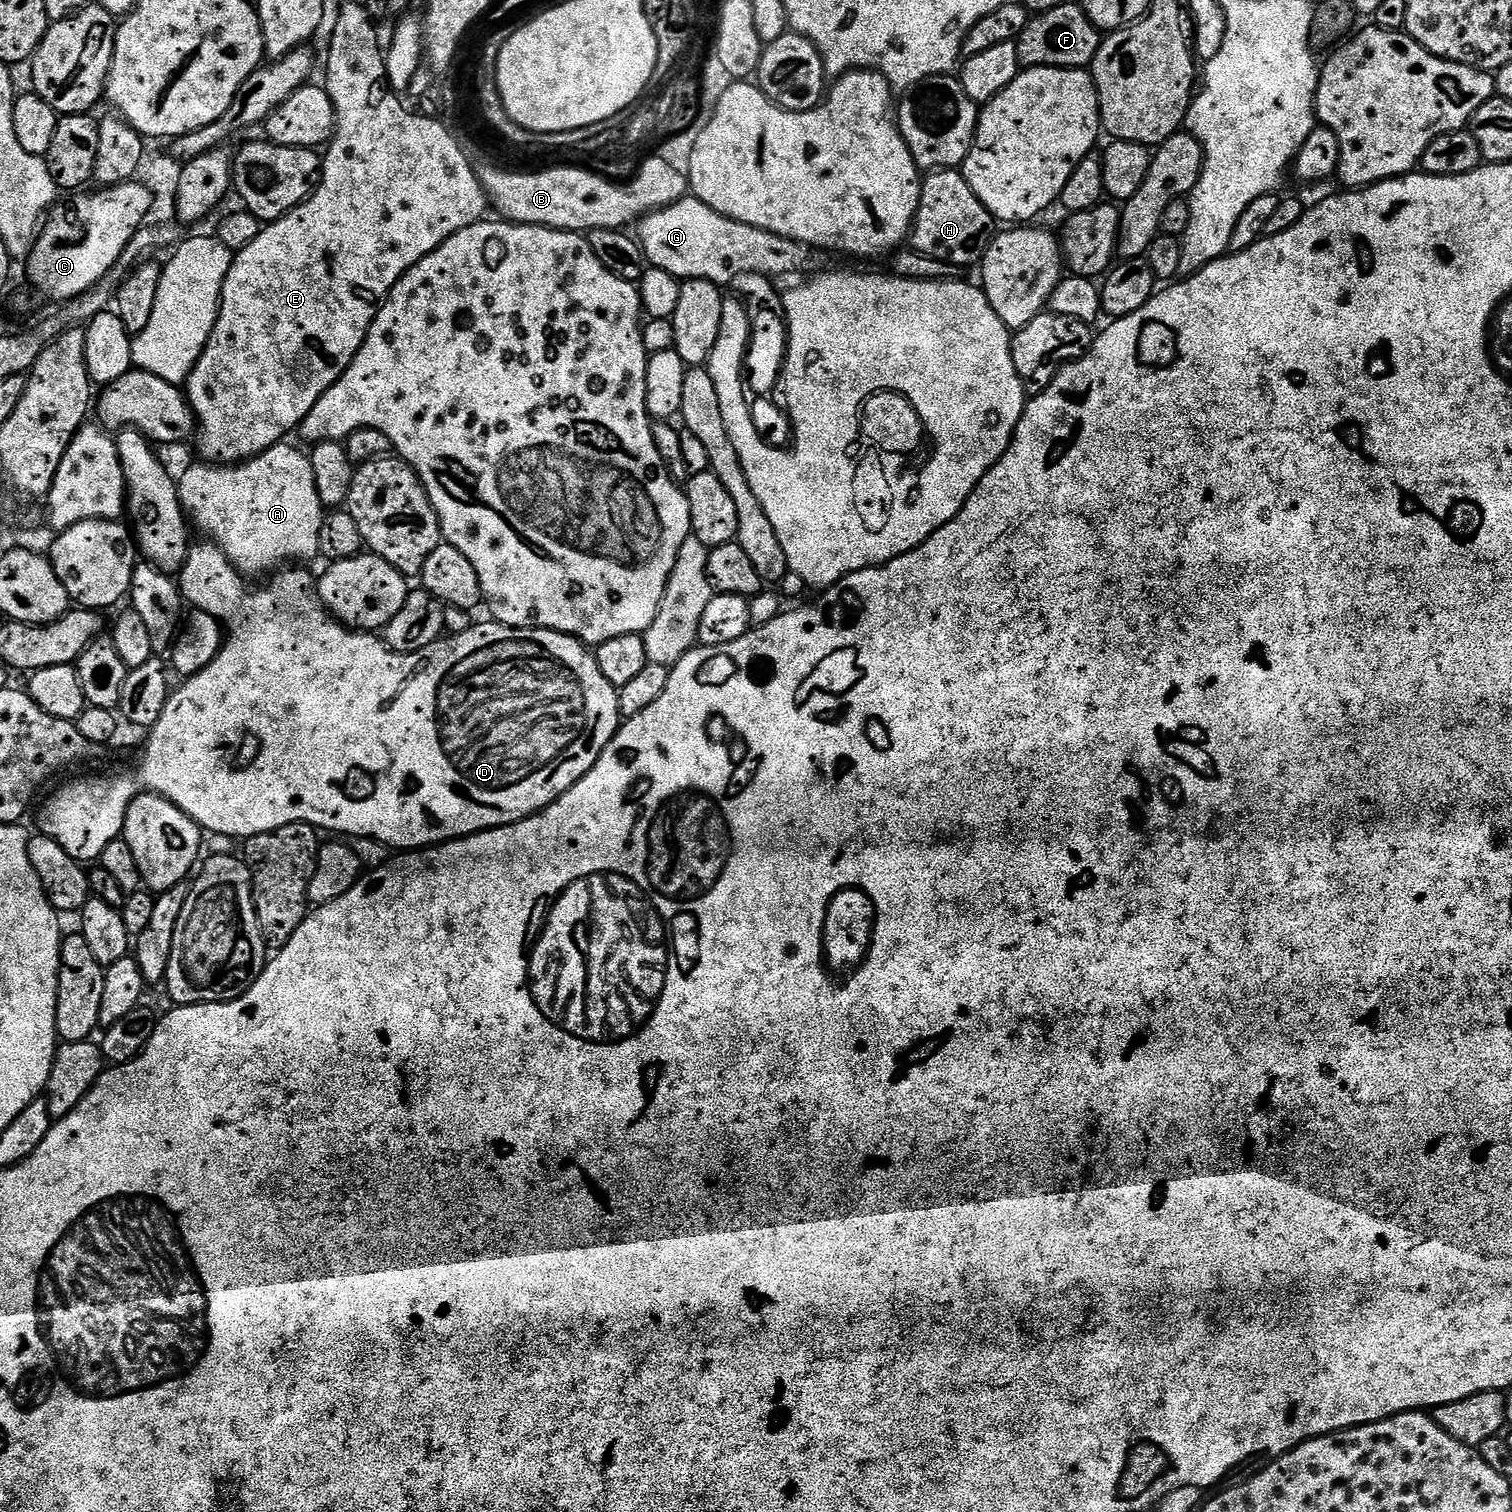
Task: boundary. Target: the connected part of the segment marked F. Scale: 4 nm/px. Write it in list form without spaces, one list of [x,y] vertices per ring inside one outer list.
[[[1066,2],[1048,12],[1033,15],[1026,30],[1015,40],[1018,58],[1024,68],[1087,69],[1102,43],[1101,29],[1080,9],[1079,3]]]

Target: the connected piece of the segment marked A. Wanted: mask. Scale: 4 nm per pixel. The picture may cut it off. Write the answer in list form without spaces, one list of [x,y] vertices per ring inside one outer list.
[[[288,442],[276,444],[262,455],[241,464],[211,465],[196,462],[196,465],[179,476],[177,488],[181,508],[190,514],[193,523],[196,522],[207,535],[205,537],[220,547],[228,560],[247,577],[252,578],[254,574],[268,571],[271,573],[289,564],[304,564],[300,562],[319,557],[318,539],[326,509],[318,498],[311,457],[288,445]]]

